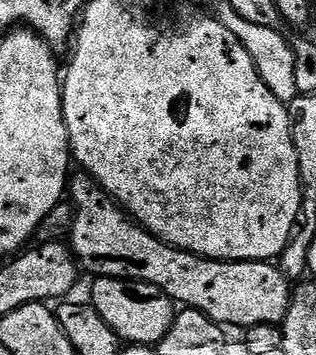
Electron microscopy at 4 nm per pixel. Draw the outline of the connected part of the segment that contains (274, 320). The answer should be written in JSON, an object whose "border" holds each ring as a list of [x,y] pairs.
{"border":[[[76,172],[70,178],[69,201],[73,206],[69,248],[76,262],[84,270],[87,268],[95,273],[91,275],[96,278],[114,277],[152,285],[172,302],[199,309],[224,327],[278,326],[291,306],[293,289],[278,264],[270,261],[213,261],[183,249],[172,249],[130,220],[85,172]]]}

